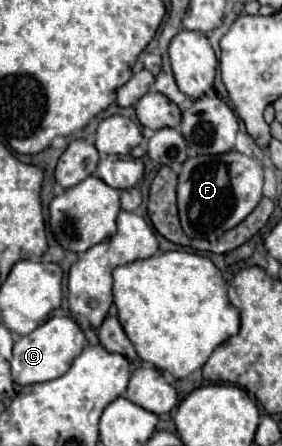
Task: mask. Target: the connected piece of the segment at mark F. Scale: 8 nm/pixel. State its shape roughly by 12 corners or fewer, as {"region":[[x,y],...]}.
{"region":[[193,157],[177,185],[185,235],[219,237],[261,201],[263,167]]}

